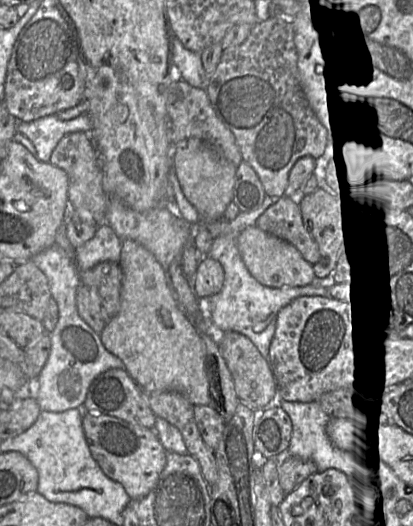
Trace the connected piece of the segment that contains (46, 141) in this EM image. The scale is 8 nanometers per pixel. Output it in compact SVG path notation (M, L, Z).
M88 113L76 118L61 120L56 115L48 115L31 122L17 121L17 132L24 134L36 149L35 157L48 162L59 141L69 133L92 131L92 120Z

